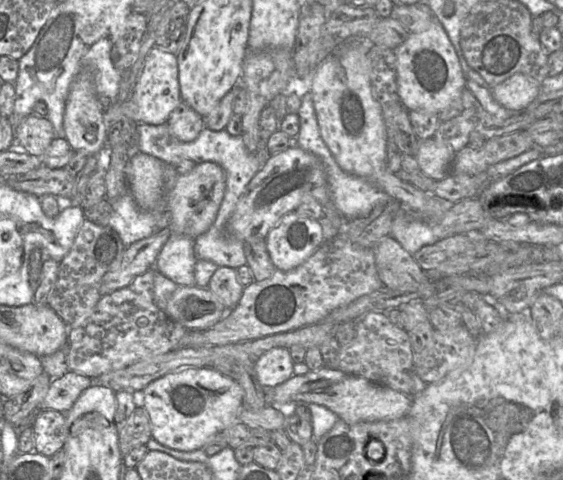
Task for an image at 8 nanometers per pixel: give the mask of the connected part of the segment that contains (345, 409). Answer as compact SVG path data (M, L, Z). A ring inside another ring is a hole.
M323 366L305 375L292 376L286 382L266 390L267 406L282 412L285 417L292 415L298 404L322 405L349 424L372 421L391 421L408 415L412 397L369 380Z

